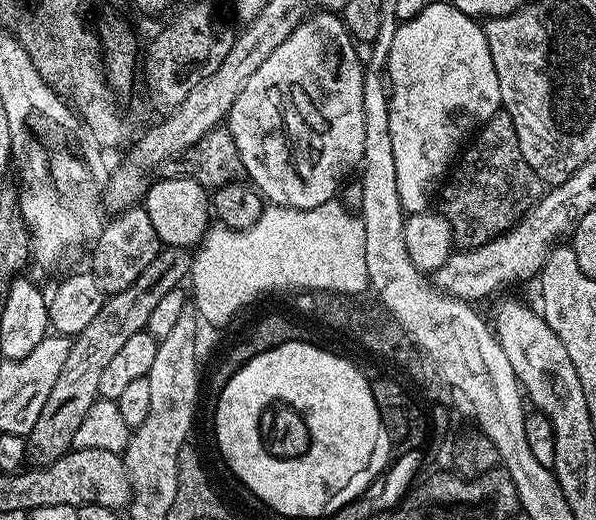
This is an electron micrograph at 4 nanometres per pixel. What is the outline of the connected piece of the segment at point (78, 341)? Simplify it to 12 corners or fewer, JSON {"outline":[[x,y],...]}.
{"outline":[[166,247],[72,339],[25,438],[37,466],[71,450],[102,371],[188,277],[192,253]]}

